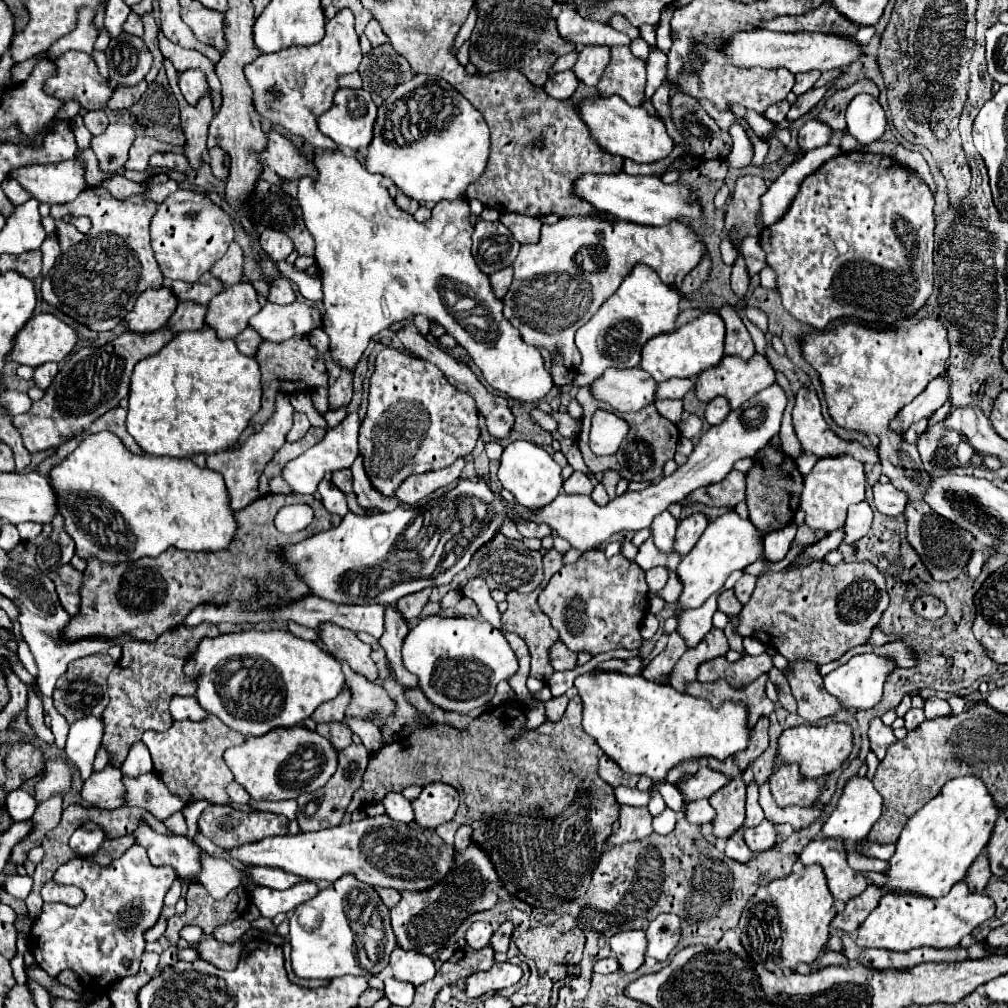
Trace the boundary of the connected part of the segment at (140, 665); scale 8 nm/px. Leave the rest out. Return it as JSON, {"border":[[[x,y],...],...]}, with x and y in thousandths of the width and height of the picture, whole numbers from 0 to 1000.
{"border":[[[207,618],[195,622],[176,622],[162,628],[156,636],[130,636],[122,640],[122,650],[108,670],[108,699],[102,707],[102,741],[106,741],[108,757],[120,761],[126,745],[132,737],[140,735],[142,725],[166,725],[172,717],[168,707],[168,695],[174,689],[193,689],[193,678],[182,670],[182,658],[186,650],[193,646],[201,632],[217,632],[217,624]]]}

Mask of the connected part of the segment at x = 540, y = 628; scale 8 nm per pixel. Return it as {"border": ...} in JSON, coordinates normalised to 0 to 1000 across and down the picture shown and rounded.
{"border":[[[505,586],[503,588],[503,598],[505,598],[505,602],[499,608],[501,626],[513,628],[523,638],[525,648],[527,648],[527,670],[537,674],[537,676],[543,676],[549,670],[549,662],[547,662],[547,656],[545,656],[545,644],[555,634],[555,630],[547,622],[545,614],[535,606],[535,602],[533,602],[533,586],[525,588],[525,590],[517,590],[513,586]]]}

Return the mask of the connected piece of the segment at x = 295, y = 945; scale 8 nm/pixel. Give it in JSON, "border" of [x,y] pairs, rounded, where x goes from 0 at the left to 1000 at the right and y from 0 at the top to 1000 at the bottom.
{"border":[[[340,868],[320,884],[316,884],[311,892],[299,896],[287,910],[289,926],[287,926],[287,936],[289,936],[289,959],[291,965],[299,971],[332,971],[338,967],[362,967],[362,963],[356,959],[352,941],[350,941],[350,924],[346,920],[346,910],[342,906],[342,892],[352,884],[362,884],[368,890],[368,896],[374,900],[380,924],[382,926],[380,945],[389,945],[394,938],[393,930],[390,926],[386,902],[380,898],[372,882],[364,876],[354,874],[350,868]]]}

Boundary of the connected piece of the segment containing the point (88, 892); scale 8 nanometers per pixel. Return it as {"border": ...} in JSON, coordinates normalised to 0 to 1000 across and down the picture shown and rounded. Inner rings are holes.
{"border":[[[132,838],[116,856],[98,860],[86,852],[72,852],[61,858],[53,870],[59,878],[82,882],[84,894],[76,900],[64,896],[45,896],[29,926],[29,943],[37,957],[49,967],[70,961],[78,967],[86,985],[100,987],[122,969],[136,967],[144,943],[142,924],[150,922],[160,908],[162,892],[176,872],[172,860],[154,860],[146,844]]]}

